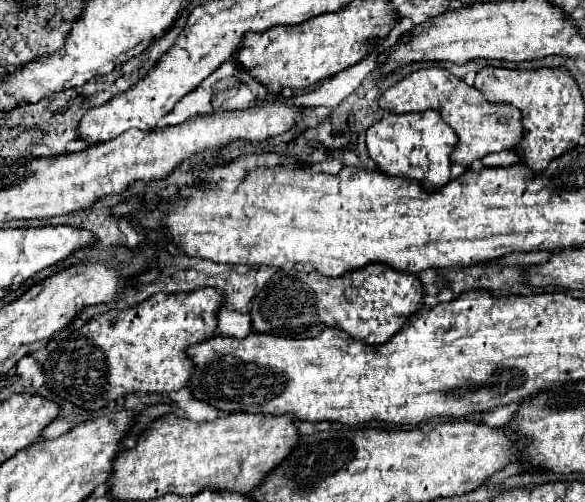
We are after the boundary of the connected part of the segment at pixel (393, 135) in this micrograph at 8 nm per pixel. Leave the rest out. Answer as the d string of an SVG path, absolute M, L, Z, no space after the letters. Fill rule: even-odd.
M432 109L424 113L388 113L366 133L368 155L376 161L384 175L416 179L426 191L440 189L450 181L450 153L456 141L458 137L454 129Z

